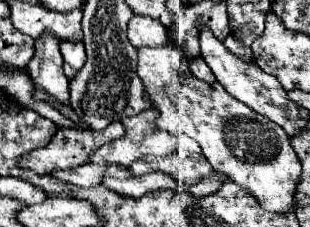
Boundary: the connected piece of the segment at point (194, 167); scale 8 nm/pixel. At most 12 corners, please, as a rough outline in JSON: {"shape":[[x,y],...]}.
{"shape":[[176,150],[142,156],[130,166],[140,176],[164,172],[198,182],[216,172],[202,152]]}

